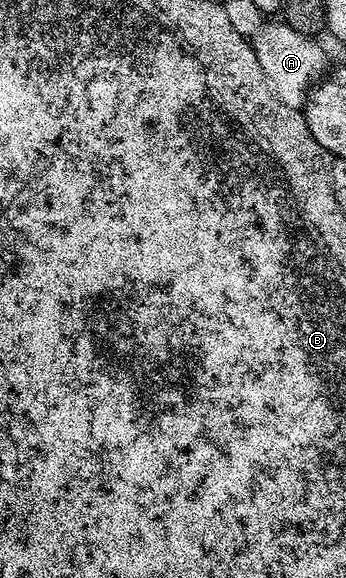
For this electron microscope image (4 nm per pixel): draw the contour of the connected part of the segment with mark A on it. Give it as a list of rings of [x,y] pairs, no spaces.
[[[276,19],[261,25],[260,29],[250,37],[250,40],[252,50],[256,52],[258,67],[262,67],[262,75],[274,91],[274,95],[292,109],[300,109],[308,100],[314,83],[319,82],[329,68],[328,57],[324,54],[323,47],[319,45],[319,40],[302,35],[298,31],[294,31],[294,27]]]

